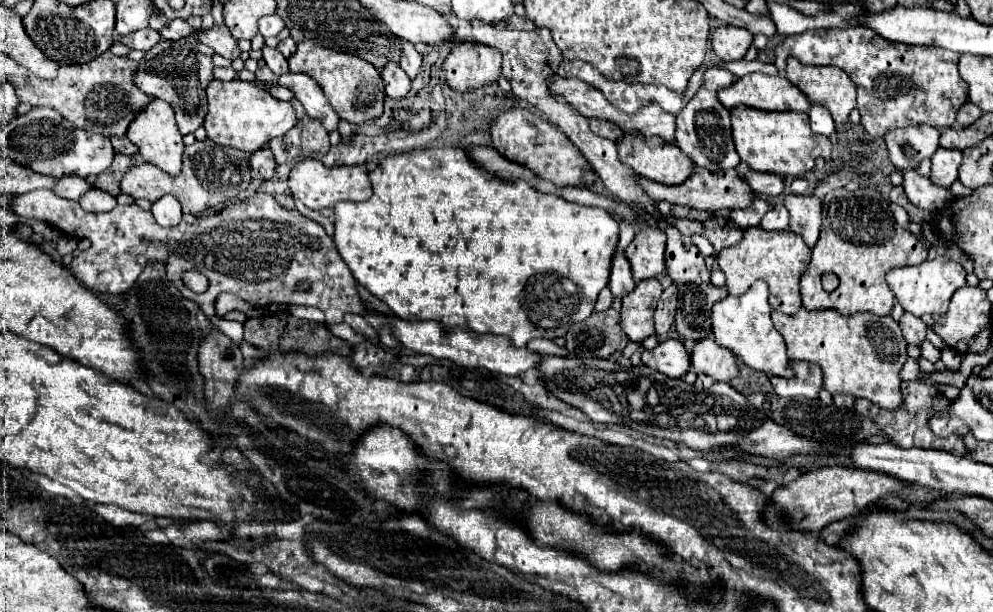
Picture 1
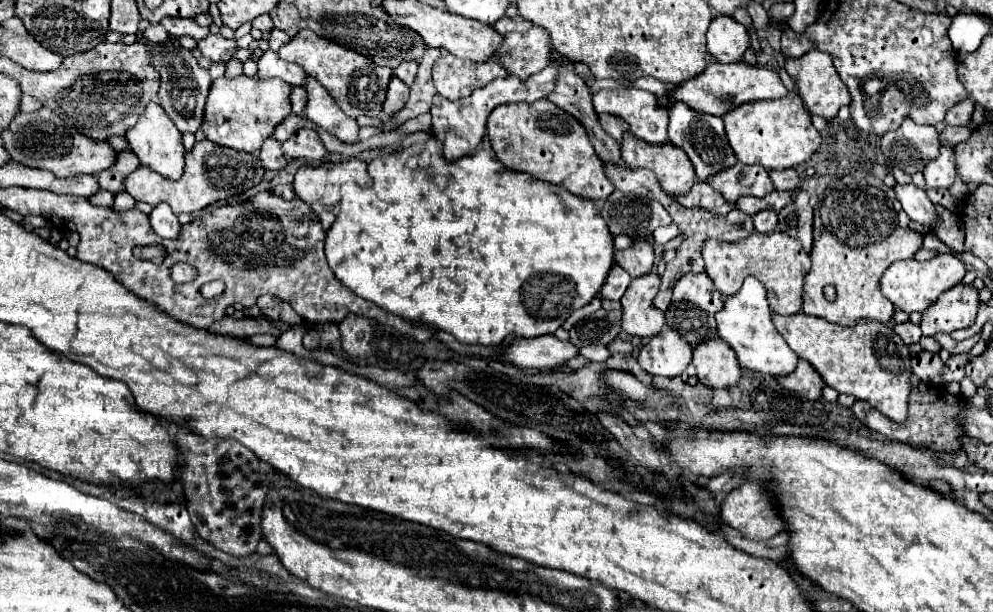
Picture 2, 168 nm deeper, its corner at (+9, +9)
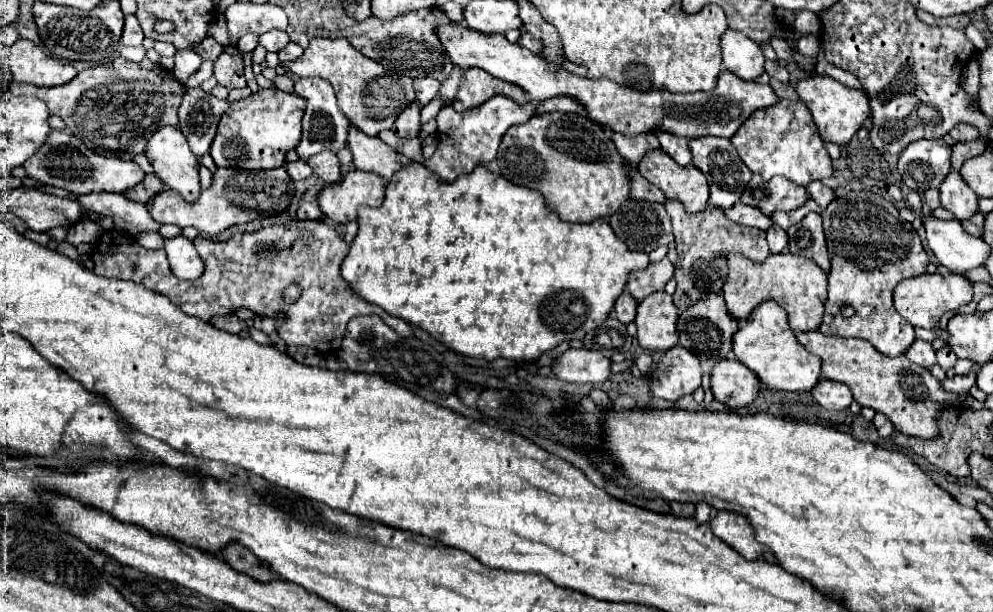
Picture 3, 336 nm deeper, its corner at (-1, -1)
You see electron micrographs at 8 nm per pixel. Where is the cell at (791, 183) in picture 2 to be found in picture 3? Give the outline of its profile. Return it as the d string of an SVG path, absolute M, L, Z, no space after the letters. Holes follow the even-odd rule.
M813 181L811 185L807 185L807 191L811 193L811 199L817 201L823 209L825 209L831 201L835 201L835 191L833 191L831 187L827 187L825 183L821 183L821 181Z

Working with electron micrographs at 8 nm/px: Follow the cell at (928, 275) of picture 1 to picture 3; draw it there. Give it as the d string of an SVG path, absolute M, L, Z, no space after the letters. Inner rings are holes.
M923 273L919 277L911 277L911 279L903 279L897 287L895 287L895 309L897 313L907 319L913 327L925 327L925 329L935 329L937 321L943 313L959 309L967 303L971 303L973 297L973 285L967 277L961 275L953 275L953 273Z

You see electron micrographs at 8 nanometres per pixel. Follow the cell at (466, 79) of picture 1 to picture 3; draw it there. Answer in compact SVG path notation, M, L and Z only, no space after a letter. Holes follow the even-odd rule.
M469 69L463 77L461 89L455 95L455 101L451 103L451 107L455 111L465 111L465 109L473 109L483 105L489 97L495 95L505 95L511 97L517 105L525 105L529 99L525 97L523 89L519 89L517 85L499 81L491 75L487 75L483 69Z

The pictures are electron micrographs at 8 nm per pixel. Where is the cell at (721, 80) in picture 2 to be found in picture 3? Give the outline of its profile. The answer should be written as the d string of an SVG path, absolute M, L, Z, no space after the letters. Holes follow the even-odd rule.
M451 23L451 25L441 25L437 27L437 35L445 47L445 51L449 53L451 61L455 65L459 65L461 69L469 69L469 67L481 67L487 73L491 73L493 77L501 77L503 81L509 81L513 85L519 85L531 101L545 101L551 97L573 97L577 99L585 111L587 117L597 121L599 125L615 131L615 133L627 133L627 135L637 135L637 133L655 133L655 129L663 129L669 133L675 133L679 137L687 137L687 139L695 139L695 137L707 137L707 135L715 135L715 137L725 137L729 139L739 127L741 123L745 123L749 119L749 115L757 109L769 107L773 103L777 103L777 95L773 93L771 85L761 85L757 81L741 81L737 75L733 75L731 71L721 71L717 87L713 91L697 91L697 93L669 93L669 91L649 91L649 93L639 93L635 89L629 87L621 87L609 79L585 79L579 75L573 75L565 69L551 69L549 63L541 57L531 53L529 49L521 47L521 45L513 45L505 39L505 35L483 35L479 31L467 29L463 23Z

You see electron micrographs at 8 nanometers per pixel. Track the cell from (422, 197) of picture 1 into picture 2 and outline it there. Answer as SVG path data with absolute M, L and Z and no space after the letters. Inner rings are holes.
M427 141L425 149L417 149L413 145L407 149L399 149L399 151L381 155L367 165L367 171L373 179L371 187L355 190L346 184L341 187L339 215L325 237L325 255L327 255L329 267L333 269L337 279L341 283L345 283L345 287L349 287L355 295L377 303L385 311L401 315L403 319L421 321L421 323L433 325L437 329L443 329L443 331L451 333L457 341L467 343L467 345L473 345L473 343L499 345L509 335L539 337L539 335L555 333L573 311L587 305L601 291L601 285L605 283L605 277L613 265L613 235L611 235L605 219L601 217L601 211L597 209L595 201L581 199L581 197L565 191L565 187L533 179L527 173L517 173L513 169L507 169L503 163L495 161L491 157L491 153L485 149L473 153L473 155L465 155L453 163L445 161L439 149L433 149L433 151L435 153L429 157L429 141ZM441 175L445 177L445 185L437 185L437 177L441 177Z

